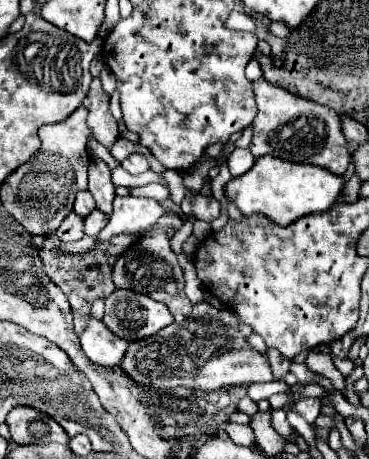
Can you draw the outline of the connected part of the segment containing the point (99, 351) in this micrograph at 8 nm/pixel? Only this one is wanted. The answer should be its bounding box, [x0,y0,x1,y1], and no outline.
[81,318,129,368]

